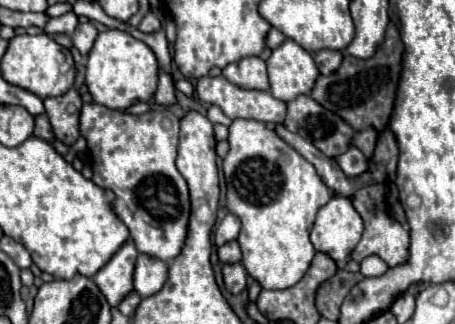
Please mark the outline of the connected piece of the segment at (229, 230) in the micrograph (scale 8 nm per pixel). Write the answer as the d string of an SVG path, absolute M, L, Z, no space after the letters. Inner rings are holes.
M229 213L229 215L219 223L219 227L217 227L217 231L215 231L215 245L223 245L223 243L227 243L227 241L237 239L239 229L241 229L241 221L239 221L235 215Z

